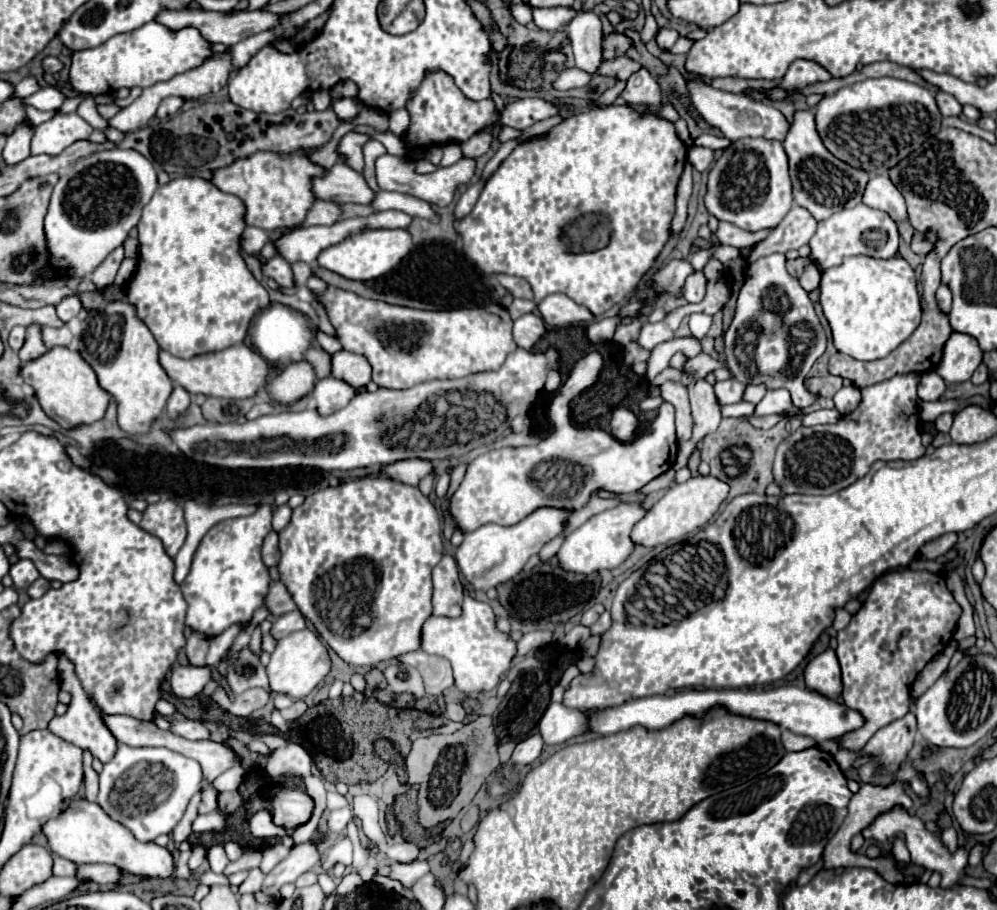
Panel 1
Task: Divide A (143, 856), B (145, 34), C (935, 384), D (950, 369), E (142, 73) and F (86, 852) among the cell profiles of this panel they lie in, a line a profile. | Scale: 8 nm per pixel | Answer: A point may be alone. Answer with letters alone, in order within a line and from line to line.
A F
B E
C
D

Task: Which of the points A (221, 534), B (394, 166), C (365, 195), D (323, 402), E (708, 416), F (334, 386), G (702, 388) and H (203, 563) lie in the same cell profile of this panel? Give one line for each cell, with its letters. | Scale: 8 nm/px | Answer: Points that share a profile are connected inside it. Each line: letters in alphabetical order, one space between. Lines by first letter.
A H
B
C
D F
E G

